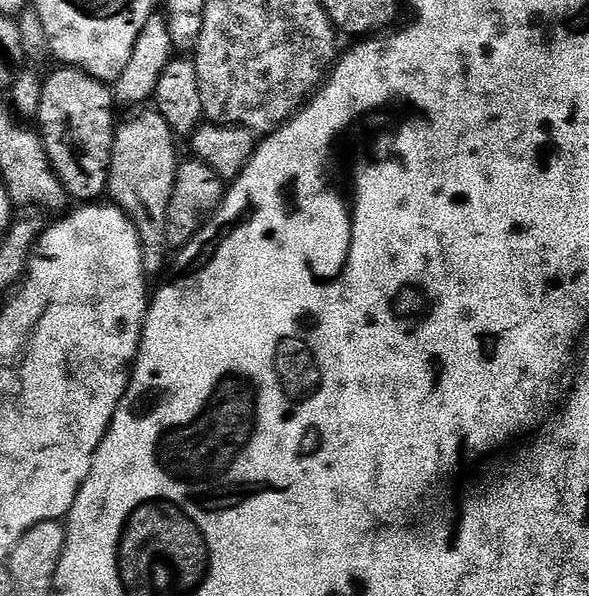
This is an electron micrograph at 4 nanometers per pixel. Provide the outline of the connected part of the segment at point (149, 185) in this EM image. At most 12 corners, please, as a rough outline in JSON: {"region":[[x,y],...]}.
{"region":[[140,110],[116,129],[107,199],[134,222],[145,273],[164,264],[176,144]]}

